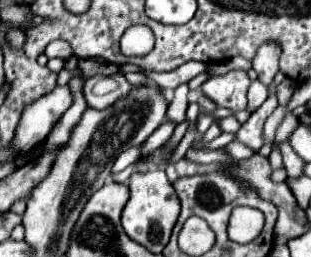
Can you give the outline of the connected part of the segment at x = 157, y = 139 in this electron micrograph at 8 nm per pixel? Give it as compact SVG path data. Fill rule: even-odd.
M165 121L161 127L157 127L157 131L153 131L151 137L143 143L141 155L149 155L151 151L163 147L163 145L169 141L169 137L173 135L173 129L175 129L175 123L167 123L167 121Z

